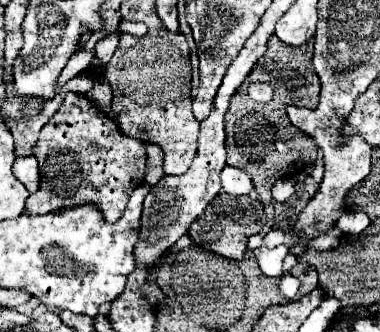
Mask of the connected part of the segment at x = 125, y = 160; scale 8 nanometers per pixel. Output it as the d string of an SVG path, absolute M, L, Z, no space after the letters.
M68 93L54 119L40 131L34 155L44 177L40 191L30 195L26 203L26 211L32 215L94 203L102 209L108 223L116 223L126 209L130 193L144 183L144 143L122 135L110 117L96 111L90 101L78 93Z

